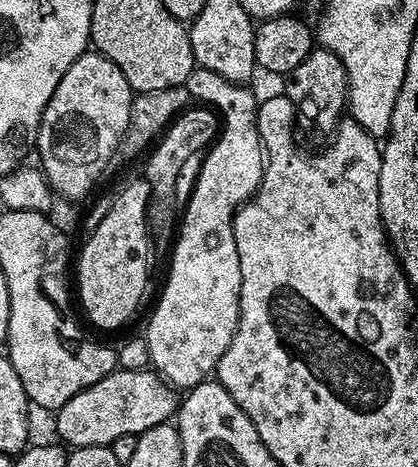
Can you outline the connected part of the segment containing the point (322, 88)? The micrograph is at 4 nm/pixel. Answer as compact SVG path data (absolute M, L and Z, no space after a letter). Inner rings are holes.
M312 48L305 63L293 70L286 81L285 95L295 105L298 128L315 137L326 138L338 126L347 103L347 76L341 59L325 48Z

